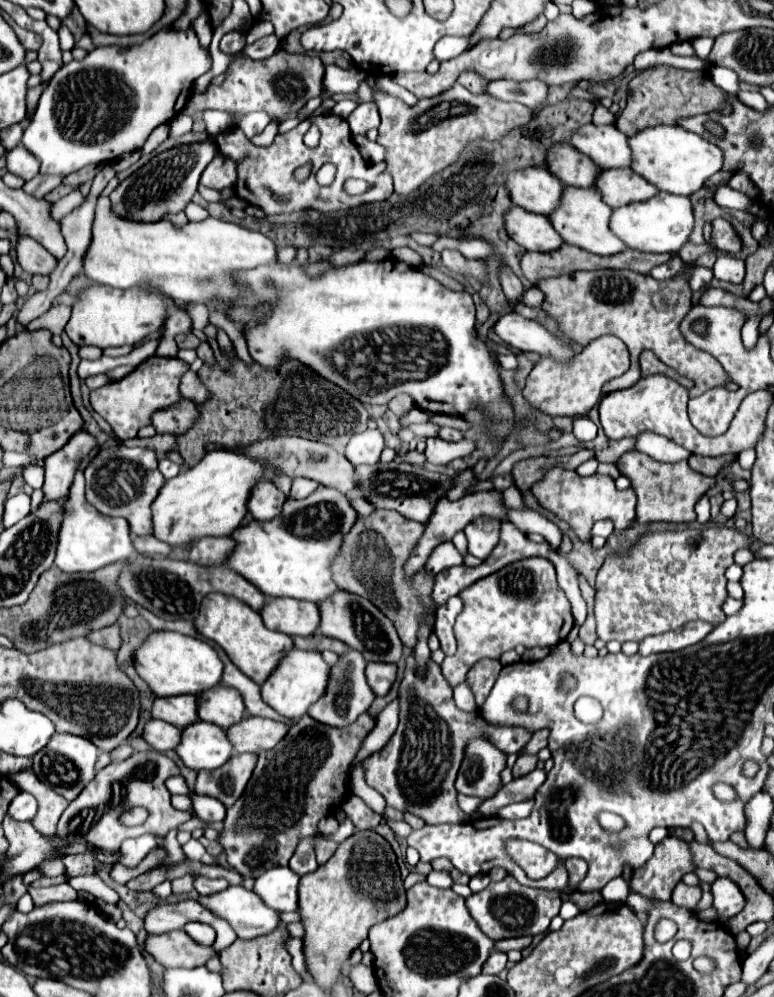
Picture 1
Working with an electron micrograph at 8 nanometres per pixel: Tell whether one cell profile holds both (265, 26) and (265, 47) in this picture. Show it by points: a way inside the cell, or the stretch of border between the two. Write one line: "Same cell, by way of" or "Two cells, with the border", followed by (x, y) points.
Two cells, with the border (247, 44), (254, 44), (256, 40), (260, 40), (260, 38), (264, 38), (264, 36), (270, 36), (270, 34), (274, 33)

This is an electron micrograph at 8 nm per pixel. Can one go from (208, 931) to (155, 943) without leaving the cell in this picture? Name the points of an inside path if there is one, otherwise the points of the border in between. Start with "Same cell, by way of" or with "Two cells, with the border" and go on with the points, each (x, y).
Two cells, with the border (183, 929), (184, 932), (186, 932), (188, 936), (191, 936), (192, 940), (195, 940), (198, 944), (203, 944), (204, 946), (213, 946)

